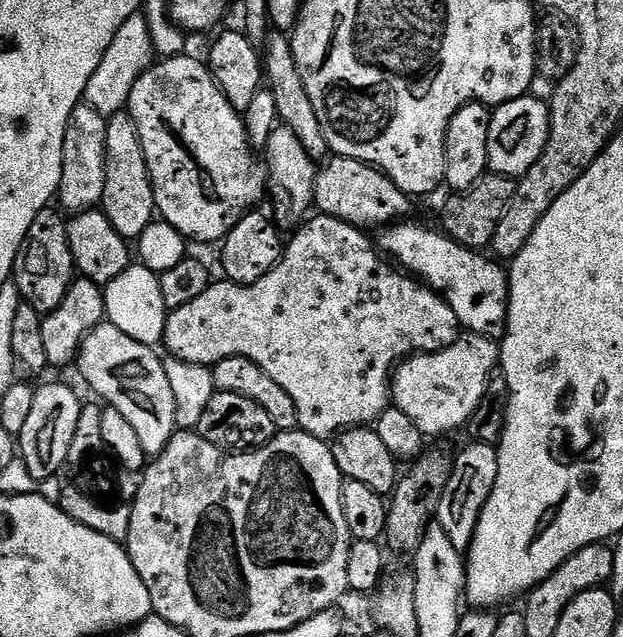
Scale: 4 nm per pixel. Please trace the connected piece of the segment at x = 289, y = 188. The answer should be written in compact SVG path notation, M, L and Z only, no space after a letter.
M283 124L277 125L273 130L262 154L263 157L268 157L266 194L270 202L272 198L271 213L274 215L274 221L281 231L295 231L309 217L316 200L317 163L310 156L310 152L302 148L298 136L294 136L294 132L290 132L290 128L286 128Z

